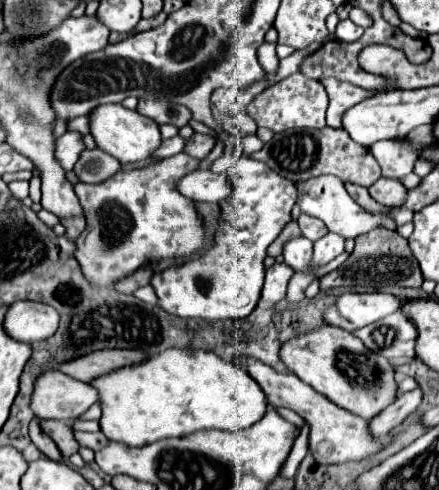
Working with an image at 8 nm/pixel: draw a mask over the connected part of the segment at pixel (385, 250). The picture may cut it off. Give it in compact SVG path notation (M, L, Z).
M375 228L373 232L367 232L363 236L355 238L355 250L347 258L347 262L337 268L335 272L329 272L327 276L319 278L321 292L337 286L363 286L371 290L381 290L387 286L409 286L409 288L421 288L423 276L419 272L419 264L415 256L409 250L407 238L403 238L397 230L385 230L385 228Z

